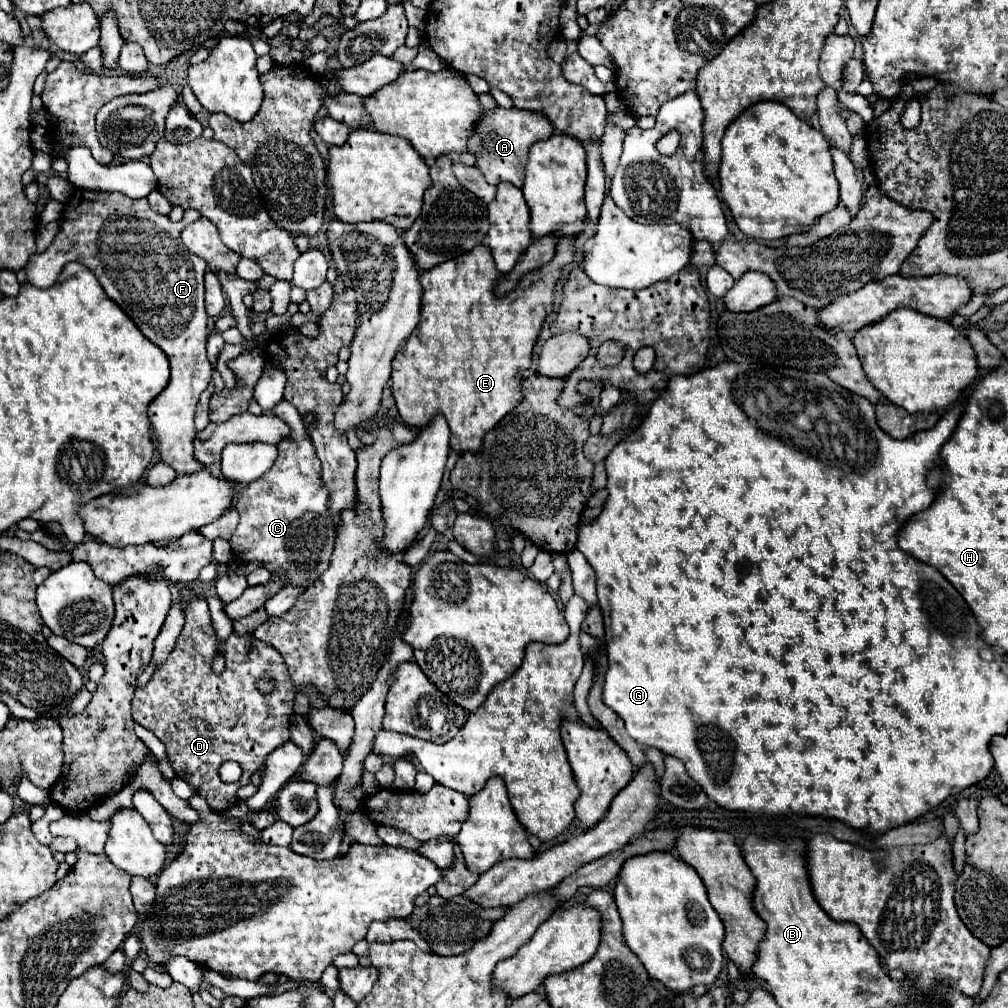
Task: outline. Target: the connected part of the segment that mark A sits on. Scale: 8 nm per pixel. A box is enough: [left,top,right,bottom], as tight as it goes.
[468,107,554,187]

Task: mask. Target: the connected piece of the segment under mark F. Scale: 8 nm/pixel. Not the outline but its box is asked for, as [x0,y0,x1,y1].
[26,187,212,475]

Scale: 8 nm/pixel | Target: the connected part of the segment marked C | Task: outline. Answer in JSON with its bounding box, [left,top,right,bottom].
[230,401,336,589]

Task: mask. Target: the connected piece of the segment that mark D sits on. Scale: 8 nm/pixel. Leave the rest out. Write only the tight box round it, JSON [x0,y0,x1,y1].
[132,597,294,811]

